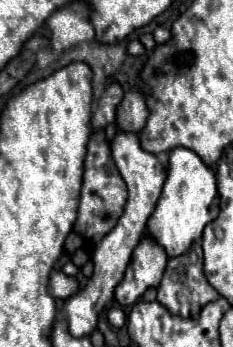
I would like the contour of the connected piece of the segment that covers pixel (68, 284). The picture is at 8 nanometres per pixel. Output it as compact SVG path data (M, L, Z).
M52 271L48 281L48 293L56 299L68 299L78 291L78 281L74 277L64 275L62 271Z

